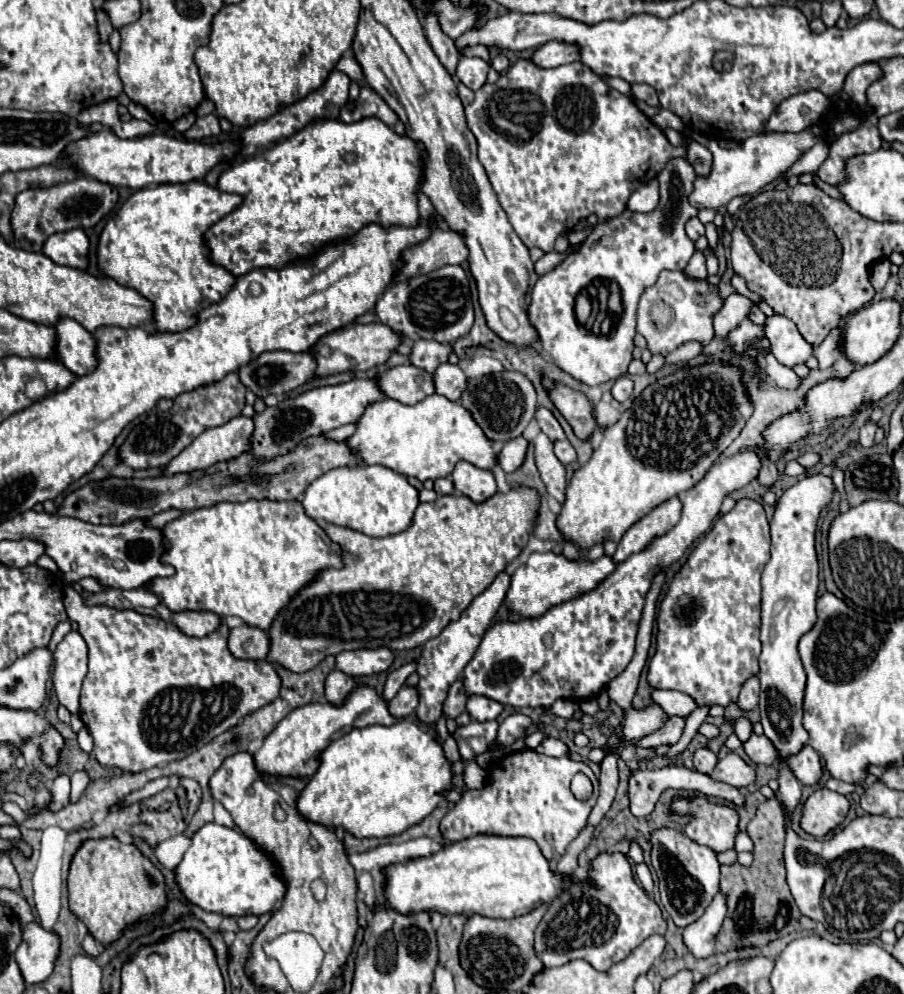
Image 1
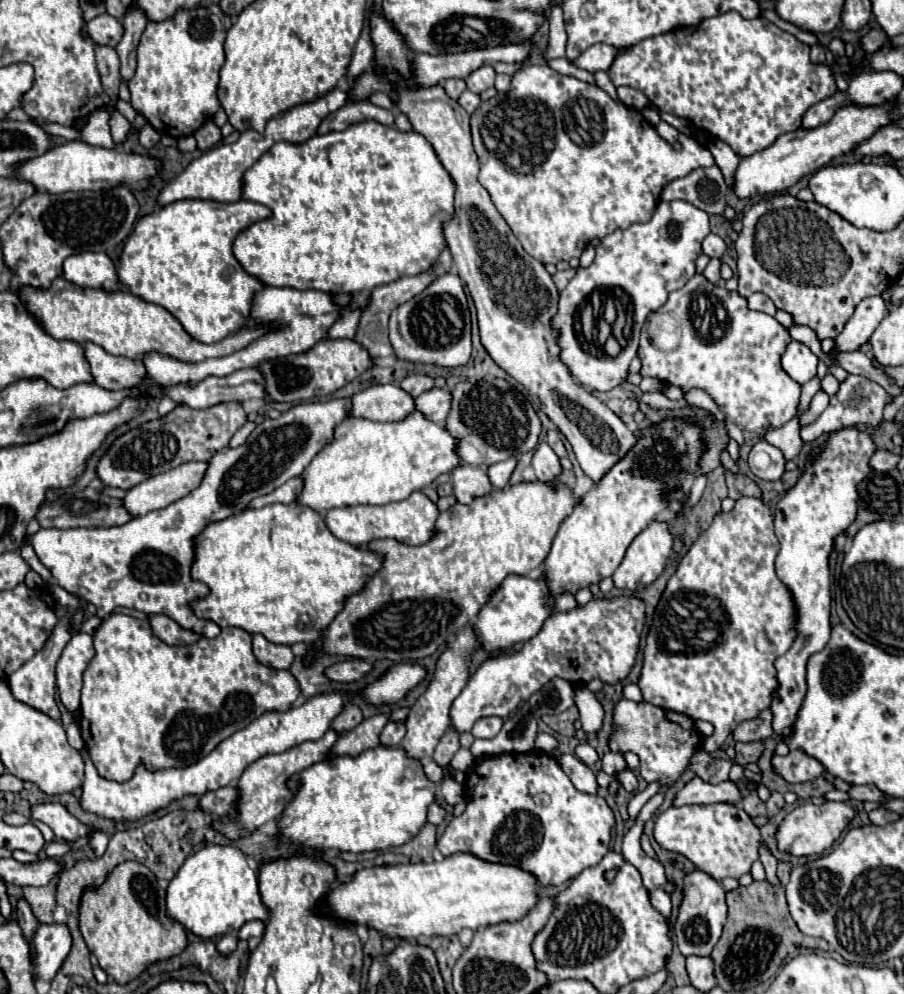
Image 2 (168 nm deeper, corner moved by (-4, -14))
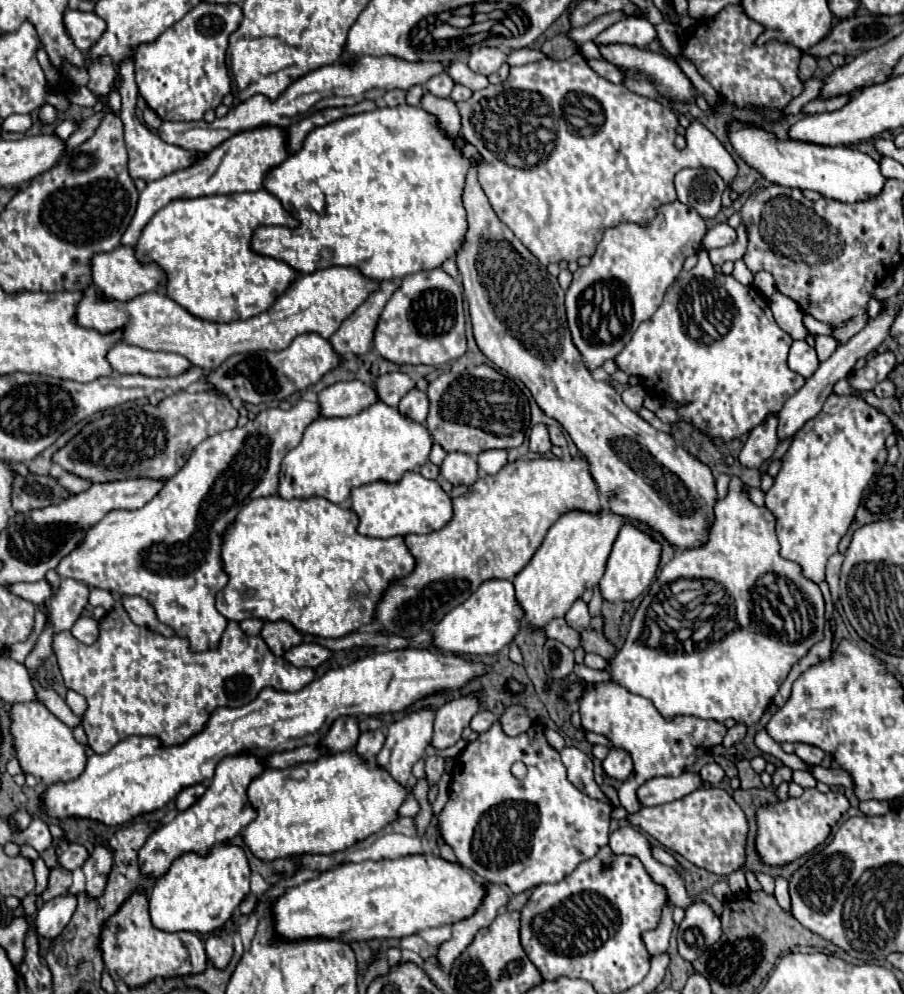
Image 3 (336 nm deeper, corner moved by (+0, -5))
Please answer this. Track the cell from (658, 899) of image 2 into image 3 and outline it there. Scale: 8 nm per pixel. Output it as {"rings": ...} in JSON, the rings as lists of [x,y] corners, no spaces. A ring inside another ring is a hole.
{"rings":[[[667,900],[665,906],[663,906],[663,916],[661,916],[661,924],[657,926],[655,932],[645,932],[643,934],[643,942],[649,950],[651,956],[657,956],[657,954],[663,954],[669,946],[669,936],[671,936],[671,930],[673,930],[673,920],[671,920],[671,912],[673,912],[673,904]]]}

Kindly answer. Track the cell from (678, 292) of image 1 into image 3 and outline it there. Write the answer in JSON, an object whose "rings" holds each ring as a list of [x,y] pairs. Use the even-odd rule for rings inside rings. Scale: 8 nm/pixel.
{"rings":[[[699,250],[699,262],[691,270],[683,270],[669,286],[663,304],[645,320],[631,342],[615,358],[619,370],[643,378],[643,388],[649,394],[669,394],[675,402],[689,400],[689,406],[679,408],[683,422],[693,422],[695,428],[711,434],[717,442],[729,442],[765,422],[771,414],[779,414],[789,396],[793,396],[805,378],[791,372],[787,352],[793,338],[779,328],[769,304],[749,286],[739,284],[733,276],[717,274],[707,258],[707,250]]]}

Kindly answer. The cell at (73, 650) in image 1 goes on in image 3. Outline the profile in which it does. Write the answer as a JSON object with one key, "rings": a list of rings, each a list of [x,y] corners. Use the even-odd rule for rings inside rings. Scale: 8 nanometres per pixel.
{"rings":[[[81,616],[73,628],[71,628],[71,634],[73,638],[77,638],[79,642],[83,644],[93,644],[99,636],[99,622],[95,618],[87,618],[87,616]]]}

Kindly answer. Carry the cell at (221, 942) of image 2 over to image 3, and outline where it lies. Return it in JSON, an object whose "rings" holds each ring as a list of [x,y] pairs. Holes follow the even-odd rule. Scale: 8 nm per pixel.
{"rings":[[[209,936],[205,942],[207,948],[207,958],[217,966],[217,968],[225,968],[233,956],[233,946],[227,944],[223,938],[219,936]]]}

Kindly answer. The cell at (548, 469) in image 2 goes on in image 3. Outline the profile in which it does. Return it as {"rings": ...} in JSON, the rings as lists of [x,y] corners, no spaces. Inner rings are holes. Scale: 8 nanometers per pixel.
{"rings":[[[543,424],[539,426],[533,426],[531,430],[531,436],[529,436],[529,448],[531,452],[535,454],[547,454],[551,450],[551,440],[549,440],[549,434],[547,434],[547,428]]]}

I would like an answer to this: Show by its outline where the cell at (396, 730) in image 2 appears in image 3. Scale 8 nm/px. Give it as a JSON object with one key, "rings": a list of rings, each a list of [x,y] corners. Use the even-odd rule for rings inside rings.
{"rings":[[[379,728],[379,730],[361,732],[355,750],[357,750],[357,754],[359,754],[365,762],[371,762],[371,760],[379,754],[379,750],[383,748],[383,742],[385,742],[385,732],[383,732],[381,728]]]}

